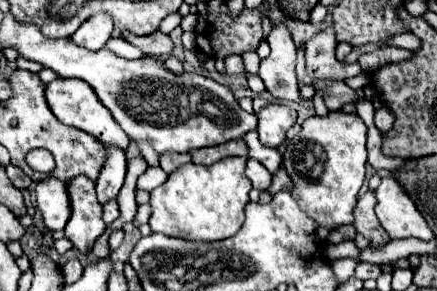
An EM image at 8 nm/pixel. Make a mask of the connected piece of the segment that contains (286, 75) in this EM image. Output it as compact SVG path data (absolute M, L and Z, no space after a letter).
M277 24L271 28L267 40L273 40L273 48L259 64L259 76L265 82L265 88L279 100L301 102L303 98L295 78L295 44L289 30L283 24Z

